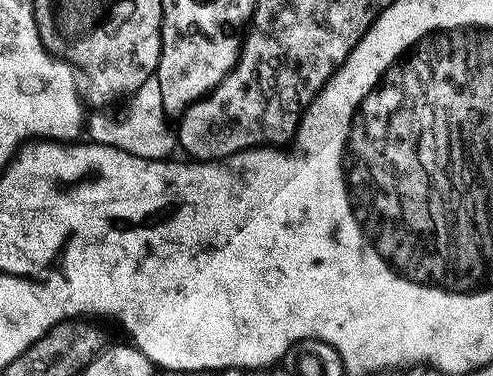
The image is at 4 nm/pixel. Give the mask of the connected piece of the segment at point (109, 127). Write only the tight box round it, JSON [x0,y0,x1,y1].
[85,76,178,160]

